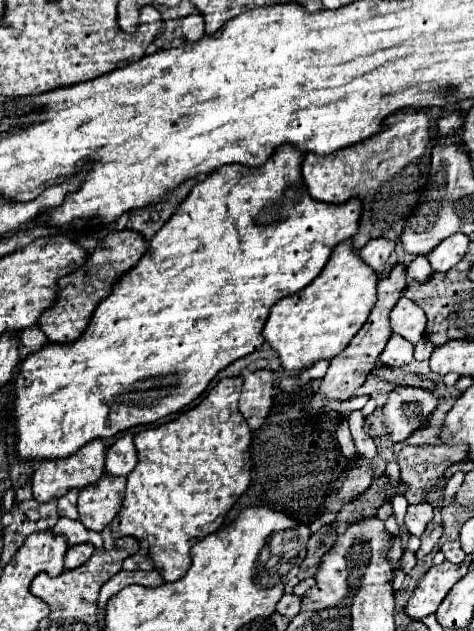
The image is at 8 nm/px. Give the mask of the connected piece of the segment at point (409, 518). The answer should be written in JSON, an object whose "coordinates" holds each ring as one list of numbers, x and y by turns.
{"coordinates":[[421,502,421,504,415,504,415,506,407,508,405,524,407,524,407,528,409,528,411,534,421,536,431,518,433,518,433,506,427,504,427,502]]}

